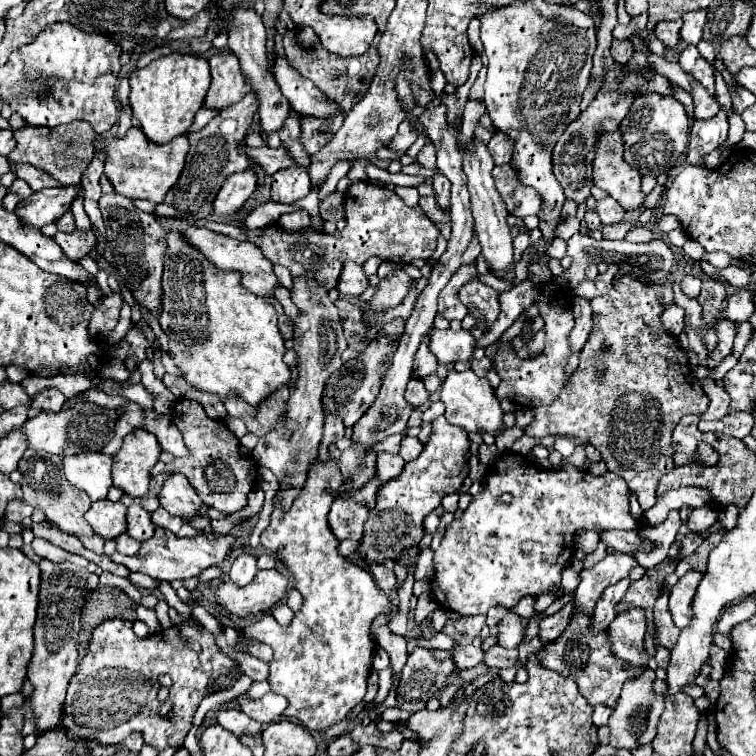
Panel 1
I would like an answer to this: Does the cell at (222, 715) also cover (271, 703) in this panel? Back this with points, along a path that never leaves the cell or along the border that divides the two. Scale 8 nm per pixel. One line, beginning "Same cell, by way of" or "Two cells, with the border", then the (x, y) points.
Two cells, with the border (237, 707), (240, 708), (245, 714), (247, 714), (247, 716), (250, 716), (253, 720), (256, 720), (257, 722), (266, 725)

